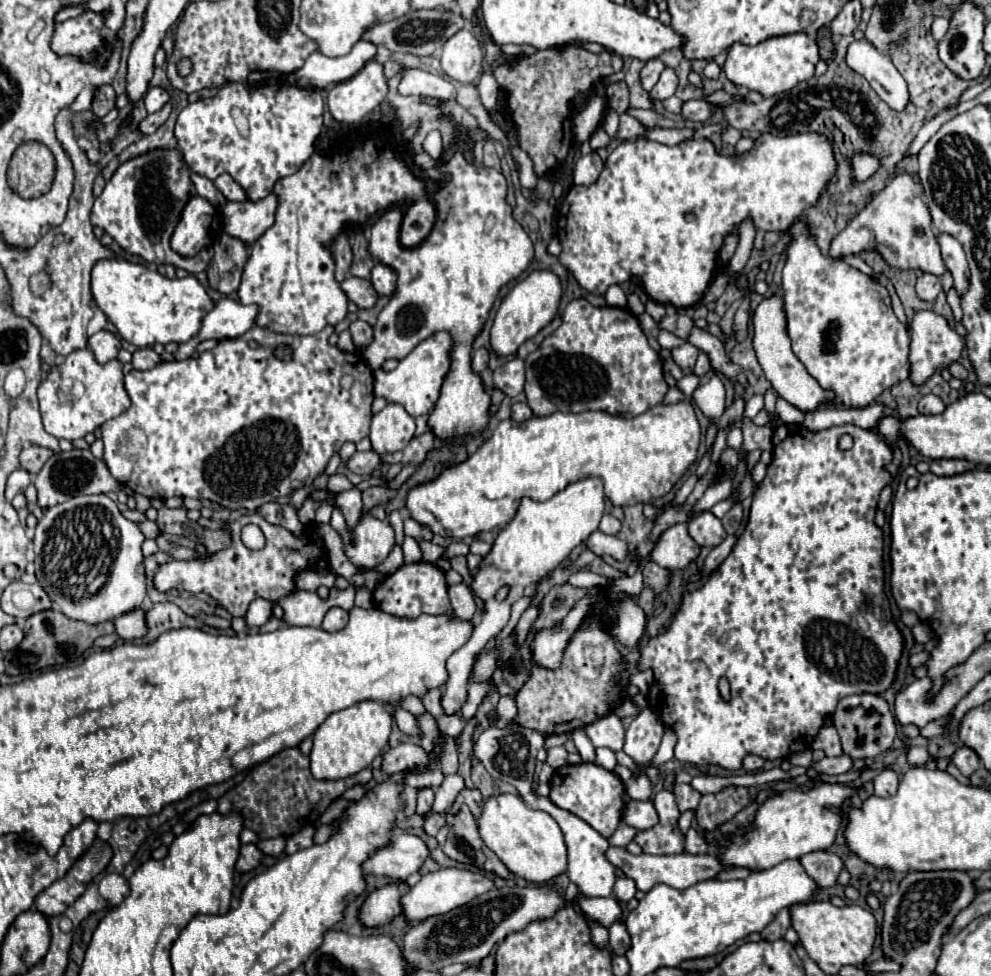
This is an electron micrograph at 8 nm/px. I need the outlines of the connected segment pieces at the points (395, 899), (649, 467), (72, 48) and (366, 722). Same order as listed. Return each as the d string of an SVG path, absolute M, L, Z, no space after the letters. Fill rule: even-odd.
M404 881L386 883L386 885L374 889L360 907L360 915L358 915L360 923L370 929L388 925L396 915L402 913L400 899L408 891L410 891L410 887Z
M686 401L674 405L656 405L632 419L610 415L606 411L584 411L576 415L556 411L548 417L532 417L526 423L506 419L498 423L494 433L464 463L446 469L434 481L414 487L408 493L406 507L418 523L428 525L436 535L462 539L496 527L506 527L516 515L520 499L528 497L534 501L546 501L566 485L586 477L600 477L604 481L604 495L616 507L652 503L672 491L672 487L696 461L698 447L700 425L692 403Z
M84 11L82 15L68 19L64 23L54 25L54 35L50 41L50 49L56 55L72 55L80 61L94 61L100 49L104 47L104 19L108 17L108 11L94 13Z
M360 701L348 709L332 713L312 735L312 753L310 753L310 771L314 779L346 779L358 771L370 767L374 757L382 753L388 745L392 727L390 709L378 701Z

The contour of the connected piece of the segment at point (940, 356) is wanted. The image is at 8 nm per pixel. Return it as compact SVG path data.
M918 311L908 329L910 329L910 369L912 369L910 379L916 385L924 383L942 365L948 367L952 361L958 361L964 349L964 339L946 323L944 317L936 315L934 311Z

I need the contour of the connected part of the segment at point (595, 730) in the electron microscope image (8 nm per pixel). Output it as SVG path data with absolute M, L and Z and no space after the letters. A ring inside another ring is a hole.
M606 715L590 725L584 725L582 731L590 739L594 747L608 747L612 751L620 751L624 743L624 725L620 717L616 715Z

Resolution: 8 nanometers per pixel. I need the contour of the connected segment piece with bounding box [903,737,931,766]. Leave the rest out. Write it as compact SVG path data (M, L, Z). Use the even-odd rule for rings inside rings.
M904 737L903 742L905 744L905 751L907 756L907 761L912 766L923 766L931 759L928 751L920 746L909 746L907 744L908 738Z

